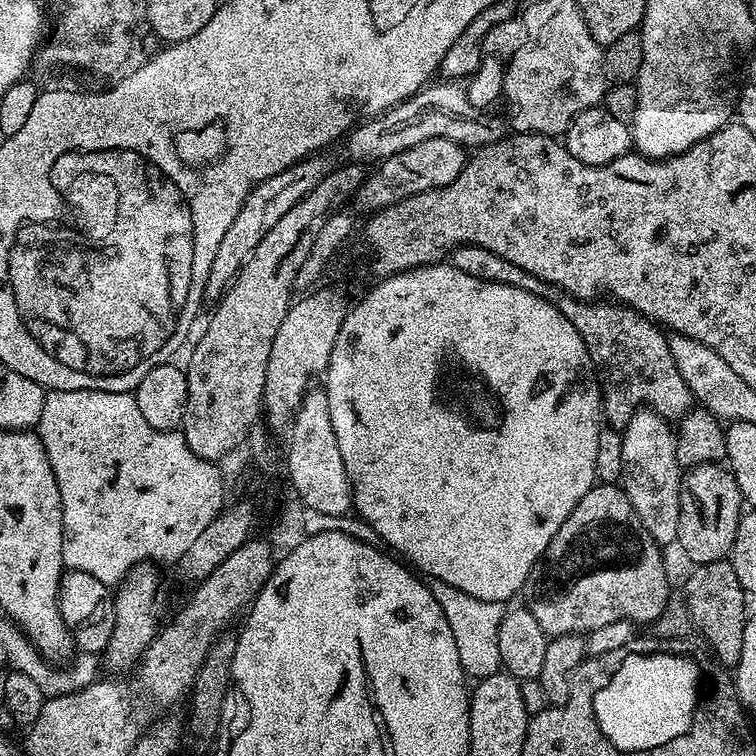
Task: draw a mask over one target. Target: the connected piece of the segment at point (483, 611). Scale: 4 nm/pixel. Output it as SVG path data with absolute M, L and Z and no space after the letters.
M429 579L427 585L434 598L438 598L438 606L442 606L442 614L446 614L446 622L450 622L454 642L458 645L458 658L462 662L465 673L469 677L483 678L501 671L498 632L506 611L505 605L498 600L474 598L441 580Z

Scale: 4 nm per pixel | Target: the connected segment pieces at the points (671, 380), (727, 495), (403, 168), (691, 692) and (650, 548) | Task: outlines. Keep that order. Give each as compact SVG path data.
M457 244L451 249L450 263L452 267L462 270L462 274L470 274L470 278L524 288L530 294L550 301L571 322L574 330L582 334L582 342L586 342L588 357L592 359L594 375L600 385L603 419L607 423L609 420L616 430L624 429L641 406L651 408L669 422L686 415L693 407L694 397L690 386L683 381L671 357L669 337L648 317L632 311L627 304L578 300L569 292L561 292L553 284L542 282L542 278L526 274L522 266L506 262L506 258L494 254L494 250L486 250L486 246Z
M723 463L694 466L681 475L677 541L693 565L713 563L731 553L741 515L740 487Z
M427 139L426 142L420 142L410 150L400 151L381 161L357 192L357 201L360 200L361 204L368 208L367 211L380 211L416 193L428 192L432 188L444 188L458 178L458 174L467 164L467 157L465 149L453 140Z
M661 650L661 652L654 653L653 656L628 656L625 660L623 657L623 659L617 663L615 674L596 691L596 697L594 698L594 714L596 715L598 726L602 730L602 734L606 734L608 741L610 741L615 748L622 750L626 754L639 754L642 750L650 750L651 748L662 746L666 742L670 742L674 738L678 738L682 734L688 732L688 727L692 724L692 713L696 711L698 701L702 696L702 691L700 692L700 680L702 681L701 669L698 667L695 660L684 654L673 654L667 650Z
M597 482L580 499L578 506L574 506L570 518L558 526L552 545L533 568L526 588L526 606L550 638L587 634L619 620L630 620L628 612L632 612L632 608L628 608L628 600L632 600L636 576L660 576L660 567L666 564L665 557L660 553L661 546L656 544L638 515L634 514L634 506L630 506L630 498L626 498L623 487L616 485L615 488L612 484Z

